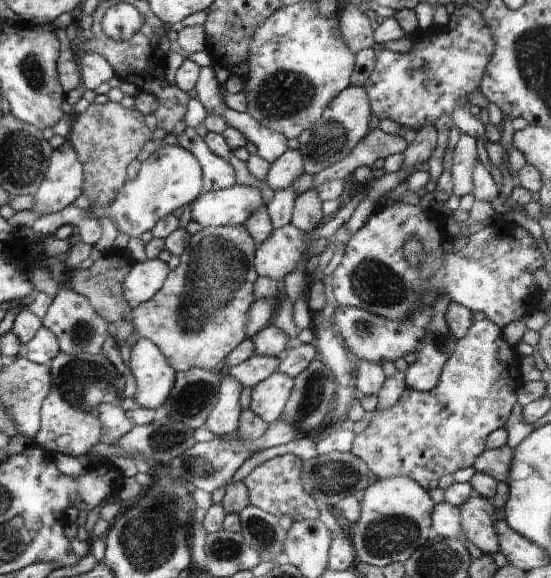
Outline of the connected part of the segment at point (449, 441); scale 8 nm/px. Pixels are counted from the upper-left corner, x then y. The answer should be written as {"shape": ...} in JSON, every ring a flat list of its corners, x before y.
{"shape":[[487,318,473,321,466,335,460,338,460,349,455,351,456,357,448,361,448,369,444,369,444,377,439,378,439,385,434,390,420,392,407,385,393,407,375,410,368,415,369,427,355,437,351,453,362,459,377,479,405,476,430,492,439,487,443,476,474,465,486,451,487,438,496,429,505,428,510,420,510,411,516,403,516,381,520,381,518,365,522,357,518,357,514,347,503,339,502,329]]}

